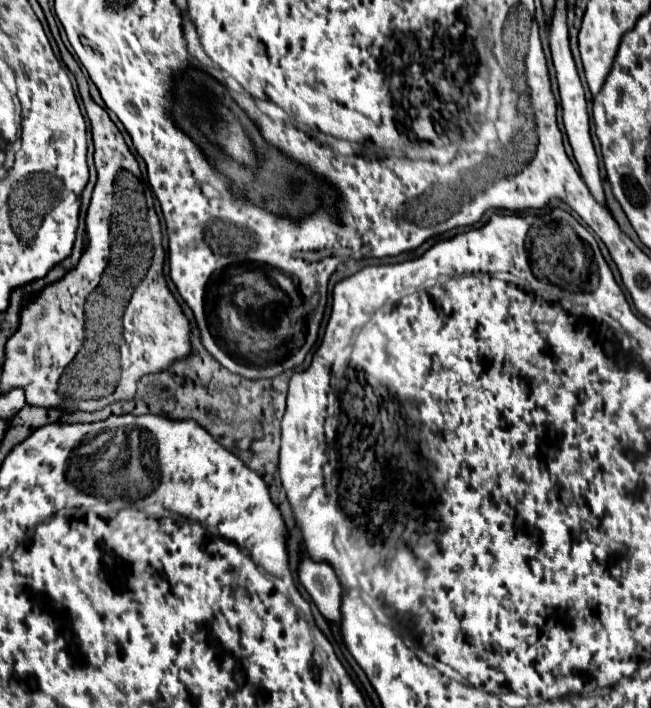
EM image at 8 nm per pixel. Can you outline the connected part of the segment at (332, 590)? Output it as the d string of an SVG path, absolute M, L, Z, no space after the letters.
M303 558L299 566L299 580L309 592L311 600L317 604L321 614L327 620L339 622L341 612L341 586L333 572L333 568L325 562L311 562L311 558Z

